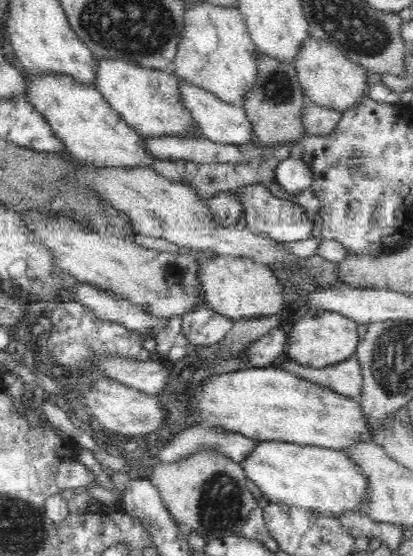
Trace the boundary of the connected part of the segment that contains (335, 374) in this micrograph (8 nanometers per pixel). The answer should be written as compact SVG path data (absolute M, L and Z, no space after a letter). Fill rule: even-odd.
M356 354L343 363L337 363L337 365L323 367L322 369L299 365L294 360L284 361L280 367L295 372L301 378L313 381L322 385L322 387L329 387L340 395L355 399L359 399L361 396L364 379L362 367Z

